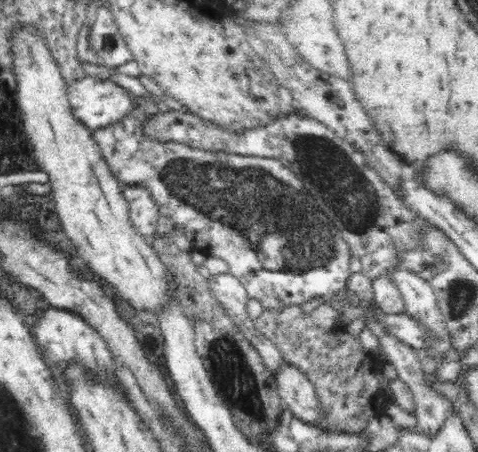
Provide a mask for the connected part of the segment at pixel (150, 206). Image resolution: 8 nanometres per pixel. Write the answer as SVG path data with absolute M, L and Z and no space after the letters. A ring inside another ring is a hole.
M123 185L123 196L129 204L129 216L137 232L143 236L160 233L158 219L159 206L153 200L151 192L141 186Z

